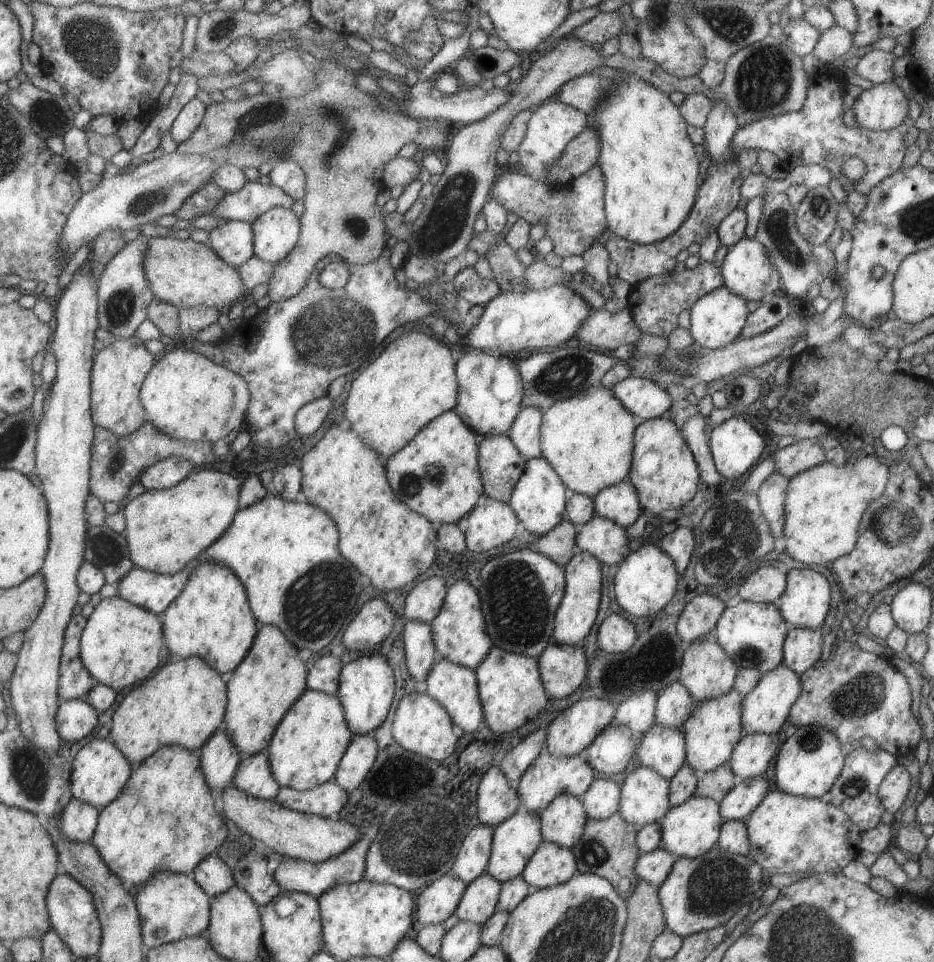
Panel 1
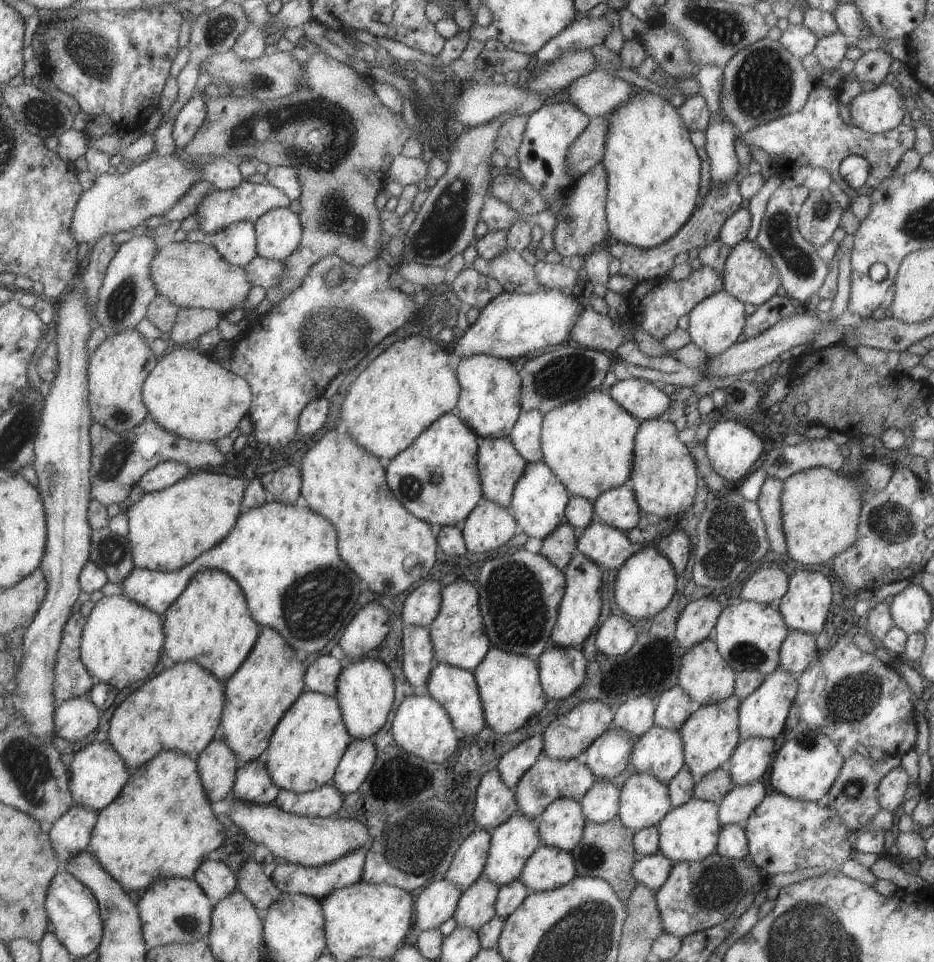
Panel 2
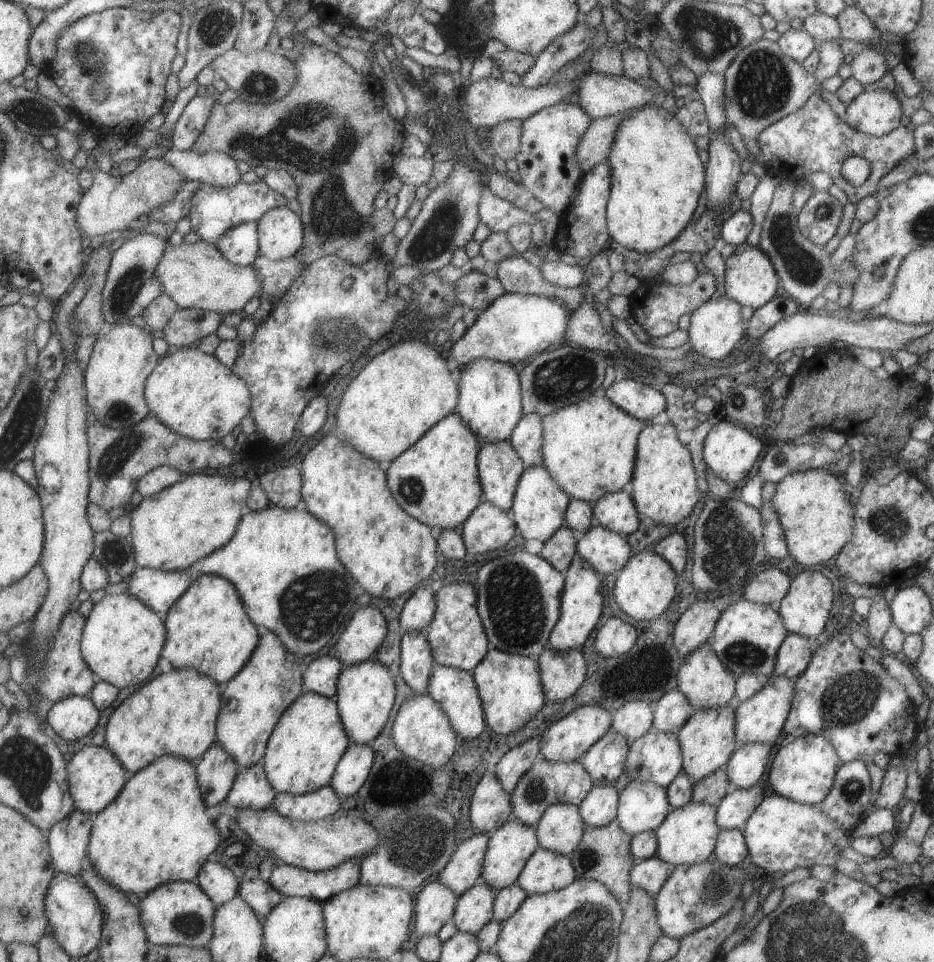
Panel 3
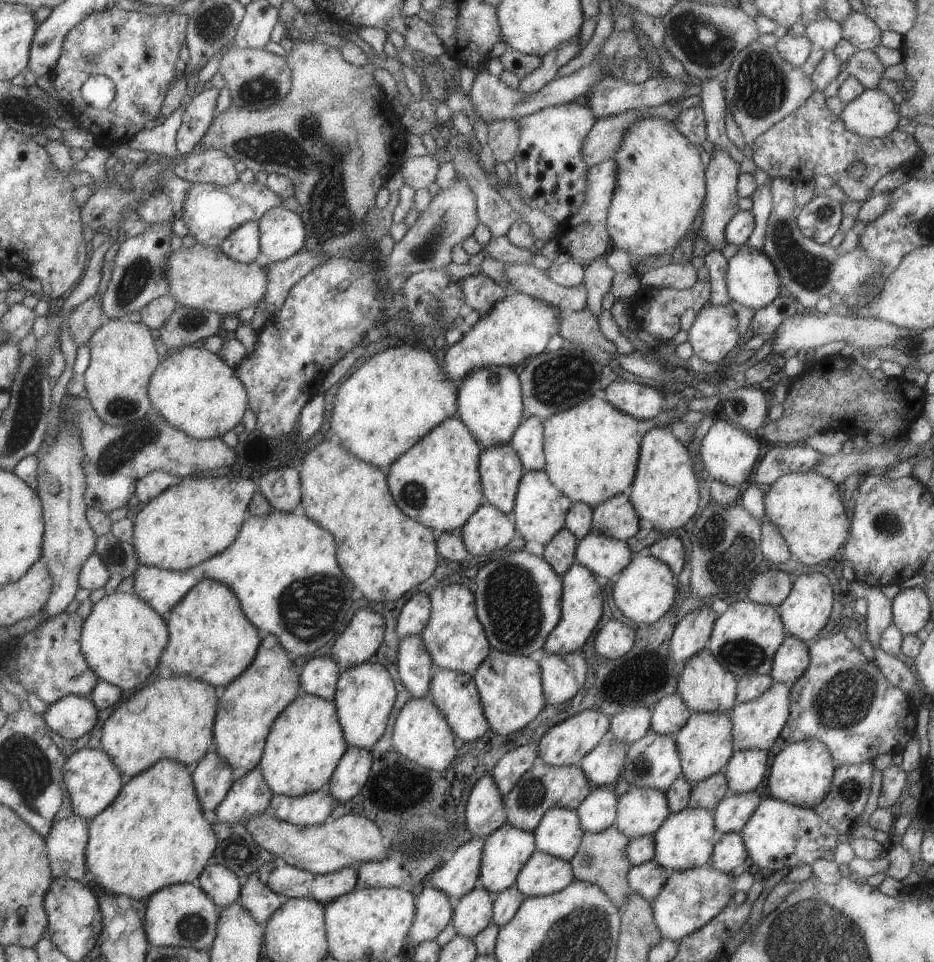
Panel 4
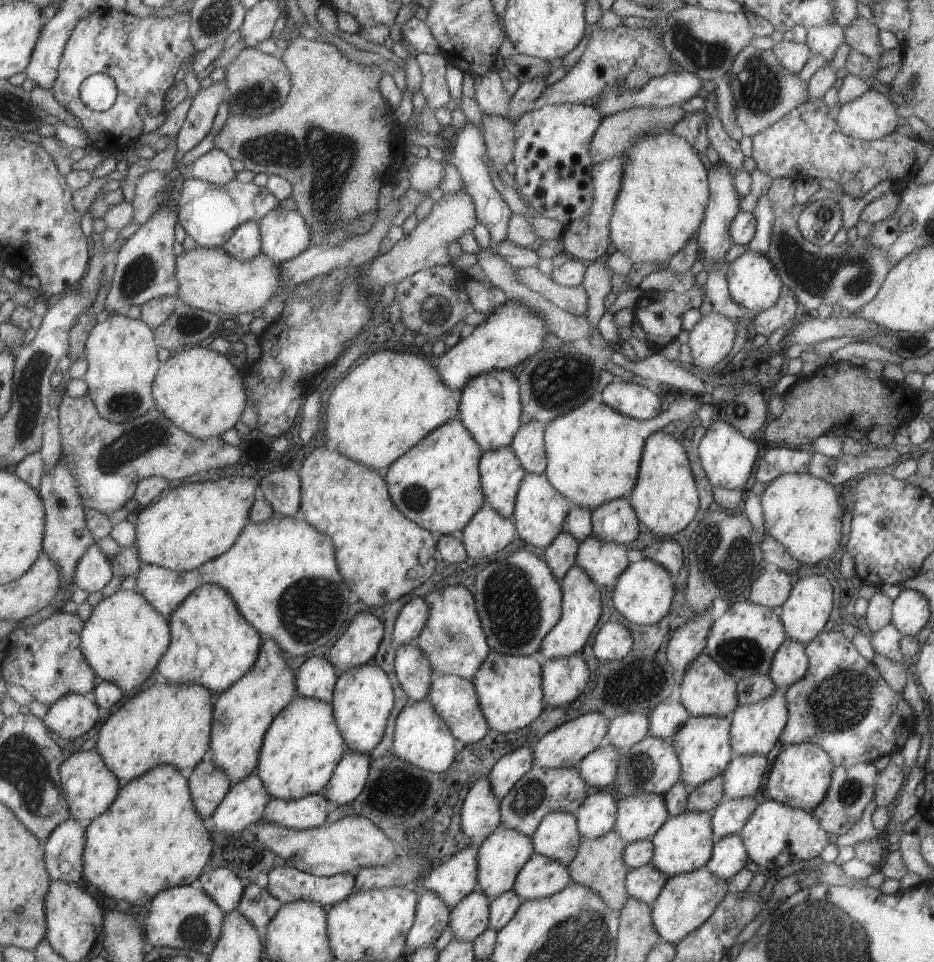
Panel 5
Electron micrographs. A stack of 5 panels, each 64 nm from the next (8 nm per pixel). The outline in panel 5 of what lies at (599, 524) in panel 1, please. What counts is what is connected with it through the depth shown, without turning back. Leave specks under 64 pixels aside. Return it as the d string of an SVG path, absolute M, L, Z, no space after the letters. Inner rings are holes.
M592 534L579 542L575 565L583 568L597 587L612 588L616 578L630 564L627 549L623 544L603 542Z

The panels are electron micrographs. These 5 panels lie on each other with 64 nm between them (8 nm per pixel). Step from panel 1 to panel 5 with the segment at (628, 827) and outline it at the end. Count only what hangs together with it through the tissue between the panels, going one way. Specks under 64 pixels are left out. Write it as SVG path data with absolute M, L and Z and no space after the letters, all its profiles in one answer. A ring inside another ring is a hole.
M614 829L599 838L582 838L579 841L576 855L567 865L567 872L569 872L572 883L587 886L605 902L607 908L615 911L623 908L628 897L627 890L625 890L625 875L629 869L623 862L625 845L625 840L621 840Z

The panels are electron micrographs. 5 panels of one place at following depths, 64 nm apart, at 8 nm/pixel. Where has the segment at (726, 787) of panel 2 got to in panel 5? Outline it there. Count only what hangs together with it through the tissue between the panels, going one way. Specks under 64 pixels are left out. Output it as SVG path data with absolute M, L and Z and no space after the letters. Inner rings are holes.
M722 775L715 776L699 786L689 789L686 800L686 810L689 812L713 812L723 800Z

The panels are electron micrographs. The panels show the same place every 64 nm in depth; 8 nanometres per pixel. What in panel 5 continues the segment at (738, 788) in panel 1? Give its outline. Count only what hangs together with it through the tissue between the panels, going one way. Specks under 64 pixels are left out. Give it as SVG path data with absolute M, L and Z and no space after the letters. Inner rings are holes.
M754 796L745 798L726 798L711 812L711 830L715 839L733 834L740 834L741 828L747 822L757 806Z

